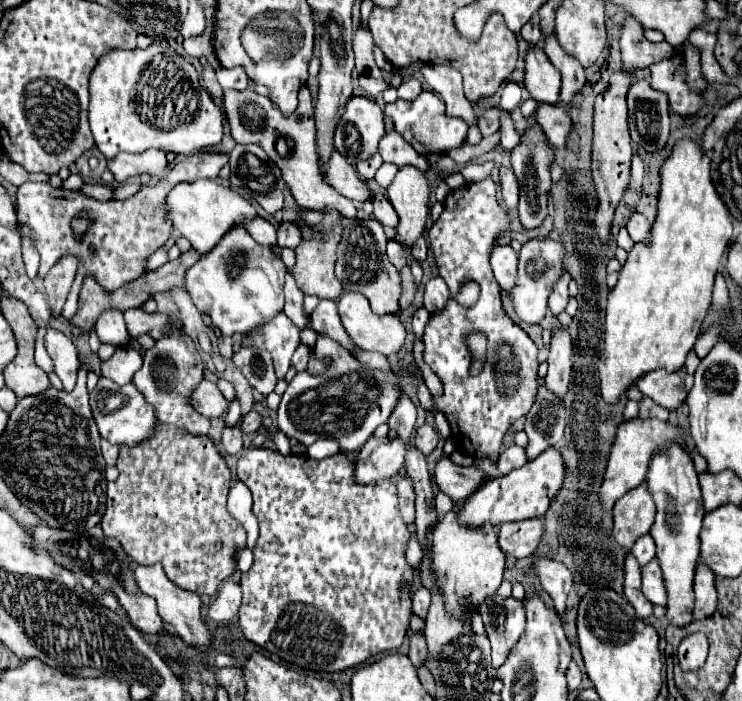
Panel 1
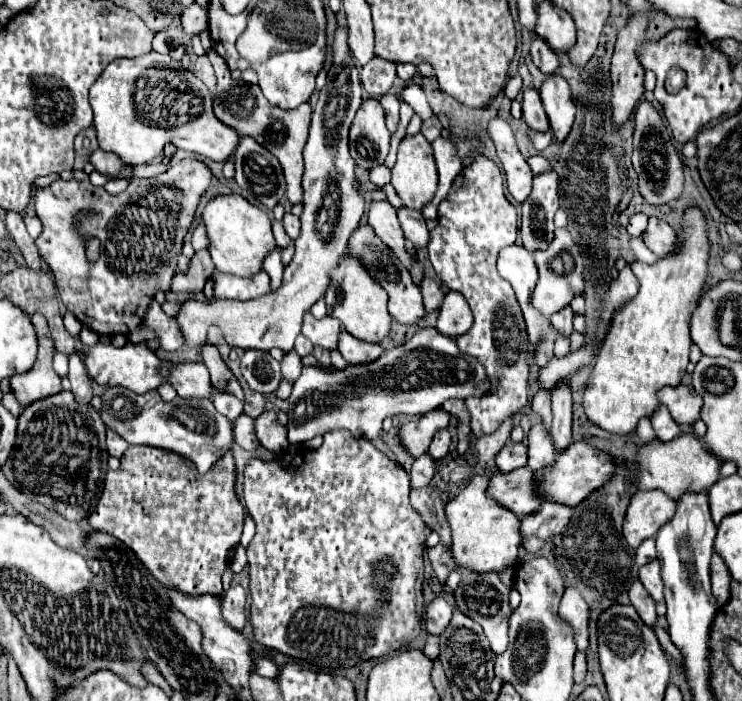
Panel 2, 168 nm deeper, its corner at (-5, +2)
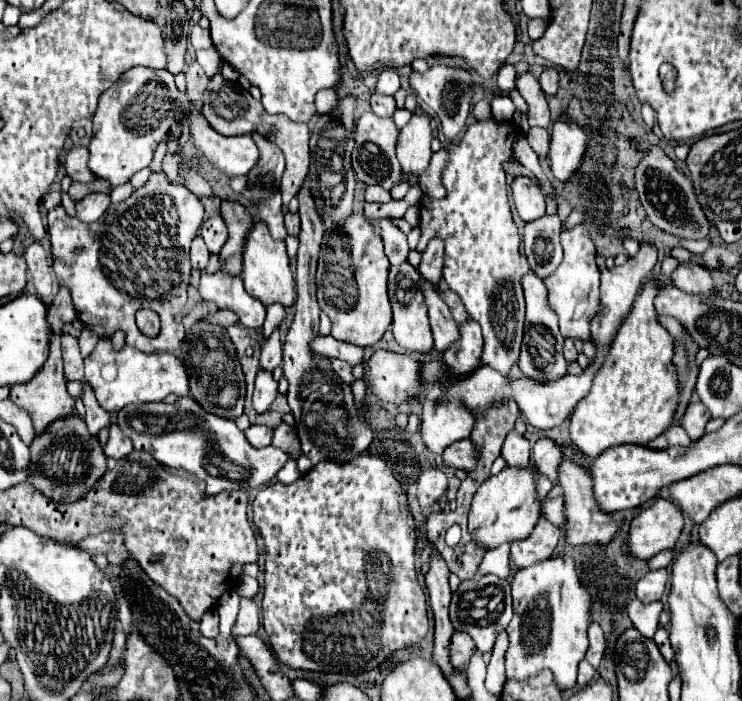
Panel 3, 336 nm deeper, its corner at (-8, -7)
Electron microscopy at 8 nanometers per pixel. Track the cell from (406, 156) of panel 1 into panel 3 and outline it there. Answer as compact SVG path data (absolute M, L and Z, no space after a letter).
M375 92L371 96L371 108L381 118L393 118L393 114L397 110L393 96L383 96L383 94L375 94Z

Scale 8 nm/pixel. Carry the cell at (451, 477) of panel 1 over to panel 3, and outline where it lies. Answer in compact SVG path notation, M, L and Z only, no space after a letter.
M553 486L553 490L541 500L541 516L555 526L563 526L563 490Z

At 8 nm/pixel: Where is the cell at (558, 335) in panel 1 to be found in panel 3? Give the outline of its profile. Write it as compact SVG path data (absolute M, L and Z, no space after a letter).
M563 454L559 462L559 470L557 470L557 482L565 492L565 542L571 546L589 544L589 542L607 544L617 532L617 524L609 522L609 516L603 510L599 510L591 494L591 480L589 480L587 470Z

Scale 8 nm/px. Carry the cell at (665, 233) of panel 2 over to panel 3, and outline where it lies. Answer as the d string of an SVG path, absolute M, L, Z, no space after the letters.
M679 262L679 266L671 272L669 278L671 278L673 286L677 286L679 290L685 290L689 294L711 296L713 288L715 288L709 272L695 262Z

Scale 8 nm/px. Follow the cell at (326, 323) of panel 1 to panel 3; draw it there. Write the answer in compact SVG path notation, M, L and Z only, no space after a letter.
M377 350L363 362L363 368L367 388L385 402L401 404L409 400L411 394L415 394L415 386L419 386L419 364L409 354Z

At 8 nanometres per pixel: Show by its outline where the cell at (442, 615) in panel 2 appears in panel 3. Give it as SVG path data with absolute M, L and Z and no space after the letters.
M455 630L449 644L449 658L453 666L467 664L467 658L471 658L471 652L475 652L475 644L471 642L471 636L467 632Z

